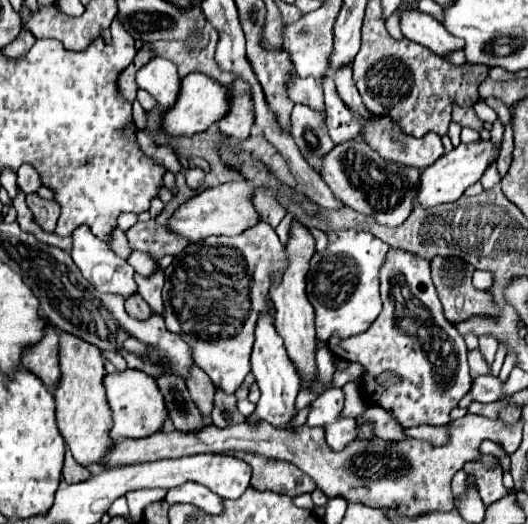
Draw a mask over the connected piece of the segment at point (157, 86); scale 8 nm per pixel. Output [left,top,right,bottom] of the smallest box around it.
[137,57,181,109]

